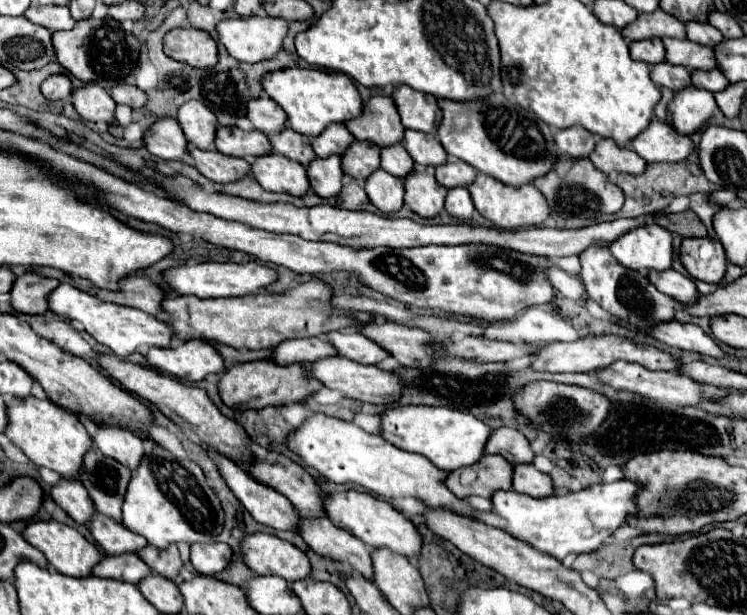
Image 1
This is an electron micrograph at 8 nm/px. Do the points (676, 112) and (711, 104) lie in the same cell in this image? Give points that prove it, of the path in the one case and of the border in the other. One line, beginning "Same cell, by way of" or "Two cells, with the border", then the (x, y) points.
Same cell, by way of (683, 105)

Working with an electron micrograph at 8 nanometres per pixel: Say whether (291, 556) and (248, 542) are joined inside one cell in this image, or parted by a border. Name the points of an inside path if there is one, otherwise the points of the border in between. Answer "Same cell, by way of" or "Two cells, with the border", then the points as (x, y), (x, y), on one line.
Same cell, by way of (280, 547)

